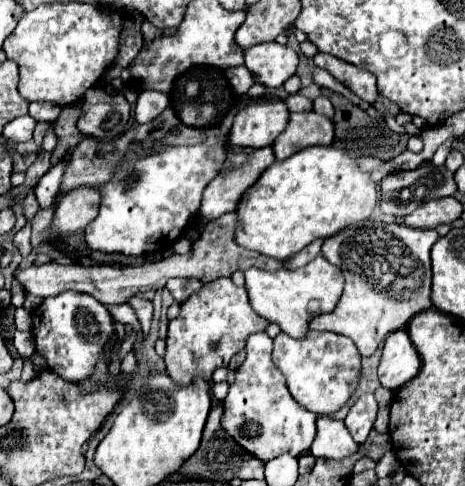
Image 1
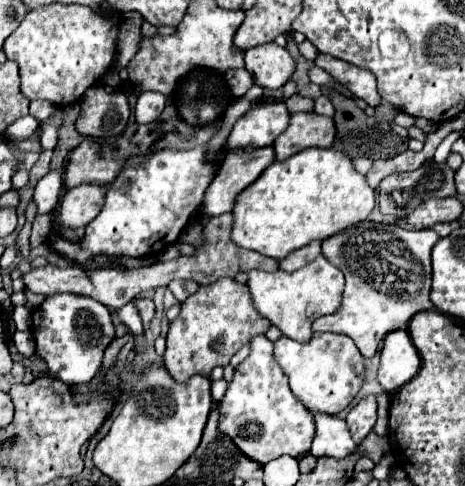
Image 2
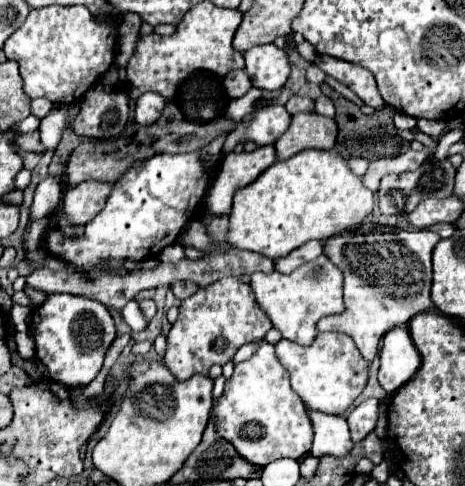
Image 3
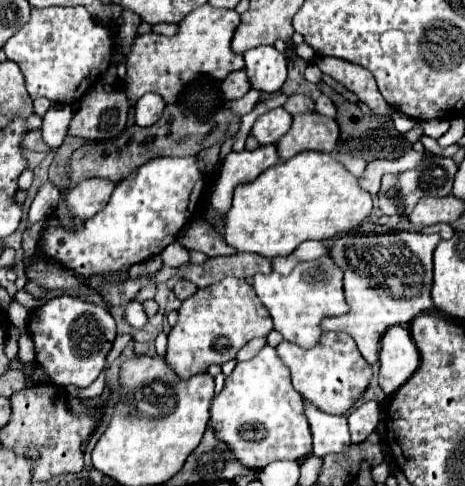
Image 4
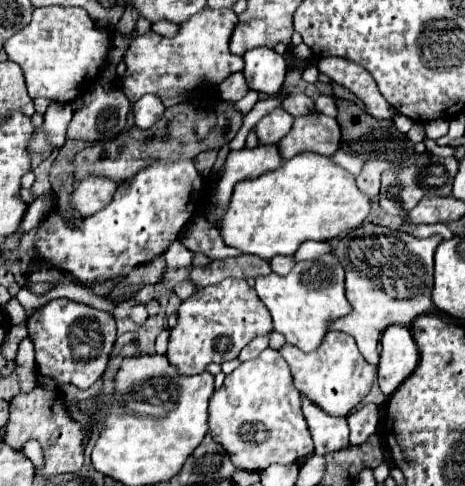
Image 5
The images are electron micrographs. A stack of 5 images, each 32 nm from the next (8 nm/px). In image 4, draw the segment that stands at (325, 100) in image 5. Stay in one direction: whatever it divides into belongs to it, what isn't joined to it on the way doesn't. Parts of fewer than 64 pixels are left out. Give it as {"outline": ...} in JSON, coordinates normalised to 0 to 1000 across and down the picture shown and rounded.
{"outline":[[[697,193],[680,206],[680,230],[684,235],[697,235],[697,239],[710,239],[710,243],[723,239],[723,222],[718,222],[714,206],[705,198],[697,198]]]}

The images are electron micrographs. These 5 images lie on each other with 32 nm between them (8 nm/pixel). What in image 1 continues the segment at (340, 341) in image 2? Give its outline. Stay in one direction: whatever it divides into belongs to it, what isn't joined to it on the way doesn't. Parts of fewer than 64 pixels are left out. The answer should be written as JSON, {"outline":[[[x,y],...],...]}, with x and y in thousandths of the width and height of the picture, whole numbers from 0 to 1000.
{"outline":[[[662,679],[654,695],[628,695],[602,683],[589,695],[585,745],[615,778],[628,819],[675,852],[718,852],[766,802],[774,774],[774,728],[757,700],[718,683]]]}

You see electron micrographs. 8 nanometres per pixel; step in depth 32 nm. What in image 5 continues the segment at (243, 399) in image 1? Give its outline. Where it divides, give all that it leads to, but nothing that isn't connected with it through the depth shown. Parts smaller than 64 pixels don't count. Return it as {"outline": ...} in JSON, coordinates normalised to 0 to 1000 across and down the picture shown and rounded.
{"outline":[[[572,716],[555,737],[520,745],[486,774],[482,794],[452,823],[447,877],[456,897],[499,938],[520,967],[568,967],[581,955],[641,951],[671,934],[675,914],[649,852],[645,807],[628,790],[628,770],[611,737]]]}

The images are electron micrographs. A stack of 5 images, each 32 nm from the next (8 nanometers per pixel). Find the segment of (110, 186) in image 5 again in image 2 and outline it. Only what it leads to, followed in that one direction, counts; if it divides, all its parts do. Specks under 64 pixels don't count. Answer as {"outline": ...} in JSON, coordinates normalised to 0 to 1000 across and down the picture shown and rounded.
{"outline":[[[172,379],[155,391],[142,391],[138,407],[120,432],[120,461],[112,477],[129,477],[142,469],[181,469],[202,444],[215,436],[224,420],[224,383]]]}

